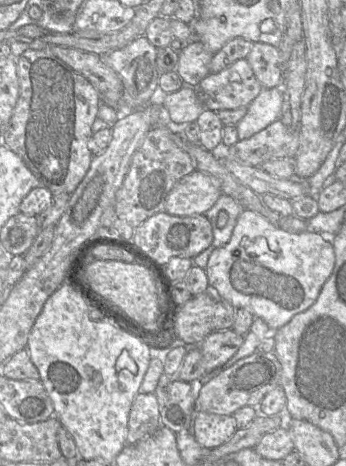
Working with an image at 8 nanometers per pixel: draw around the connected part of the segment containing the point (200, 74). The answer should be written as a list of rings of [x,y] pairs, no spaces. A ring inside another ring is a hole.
[[[192,39],[179,51],[176,72],[183,84],[196,87],[198,83],[210,74],[209,64],[214,54],[207,50],[197,39]]]

